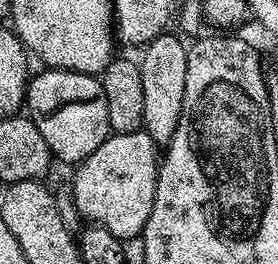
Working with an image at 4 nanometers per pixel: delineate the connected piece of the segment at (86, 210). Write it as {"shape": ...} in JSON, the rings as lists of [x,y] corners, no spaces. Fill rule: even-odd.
{"shape":[[[144,129],[112,133],[86,160],[74,167],[75,179],[69,182],[72,200],[75,201],[81,219],[96,226],[103,226],[113,236],[124,240],[138,239],[142,235],[145,224],[149,220],[149,212],[153,212],[153,196],[157,192],[157,176],[159,175],[160,151],[157,143],[147,135]]]}

